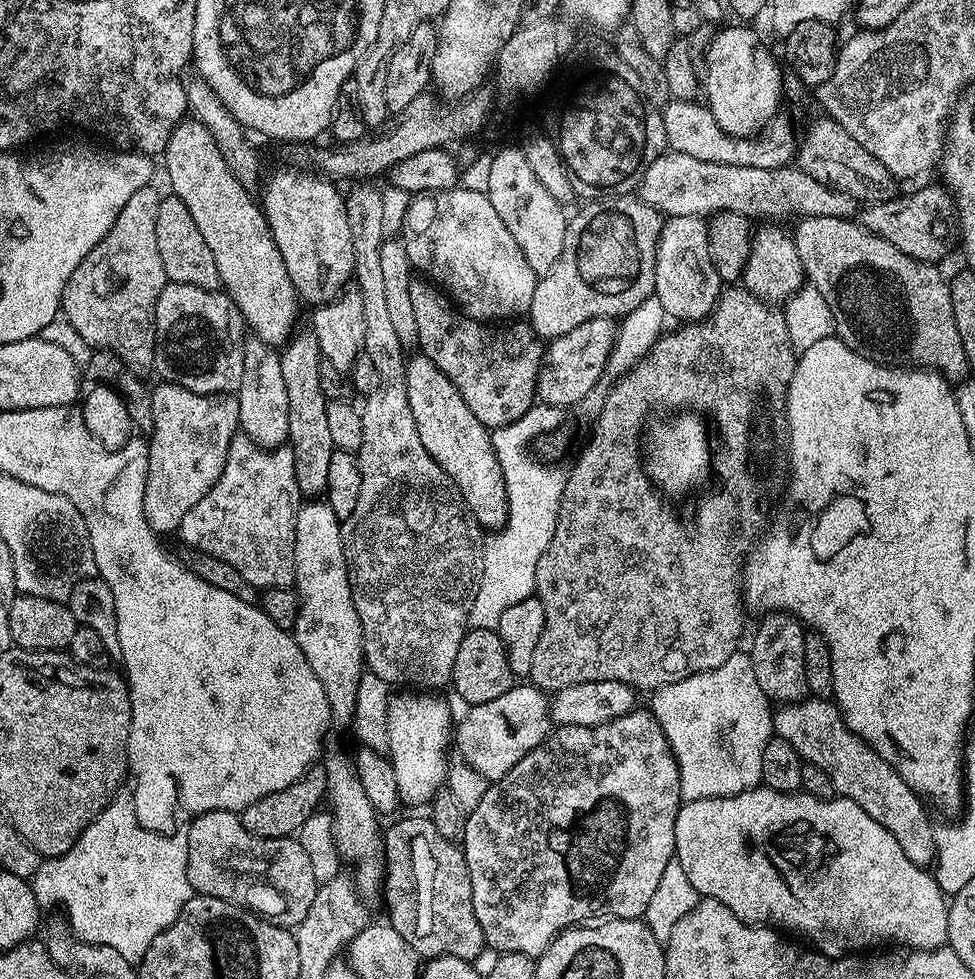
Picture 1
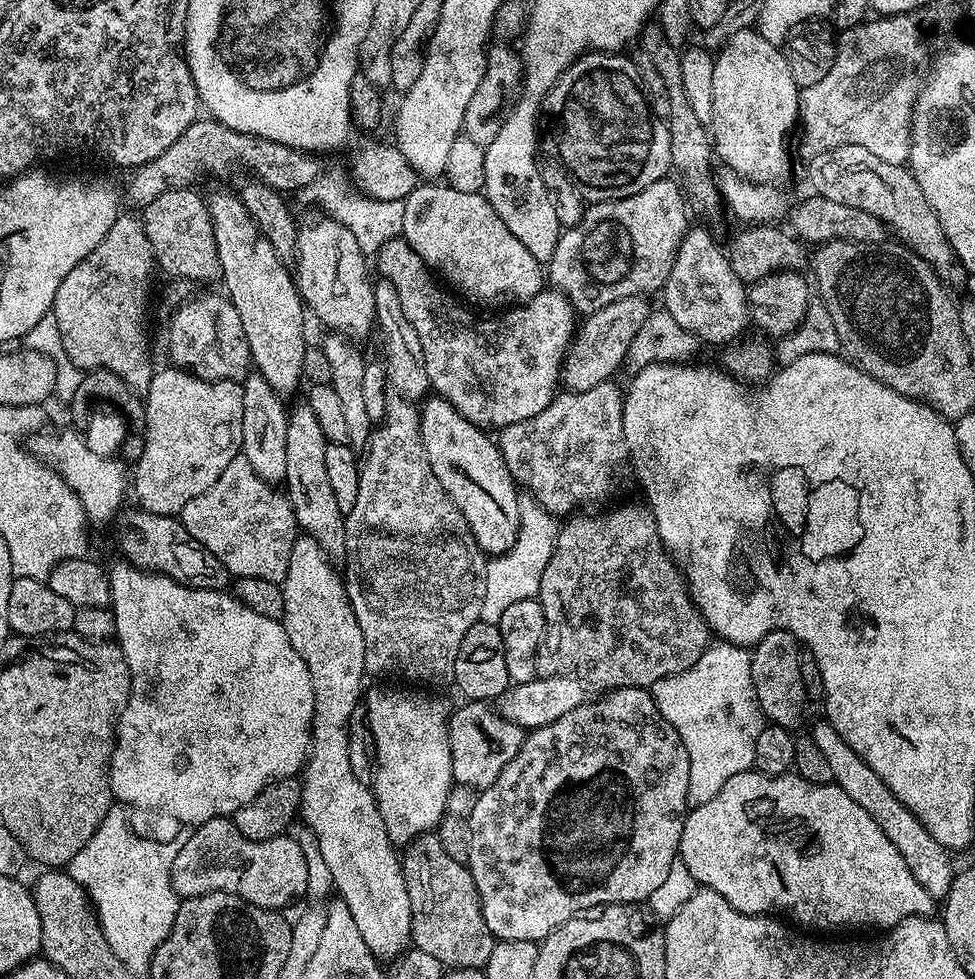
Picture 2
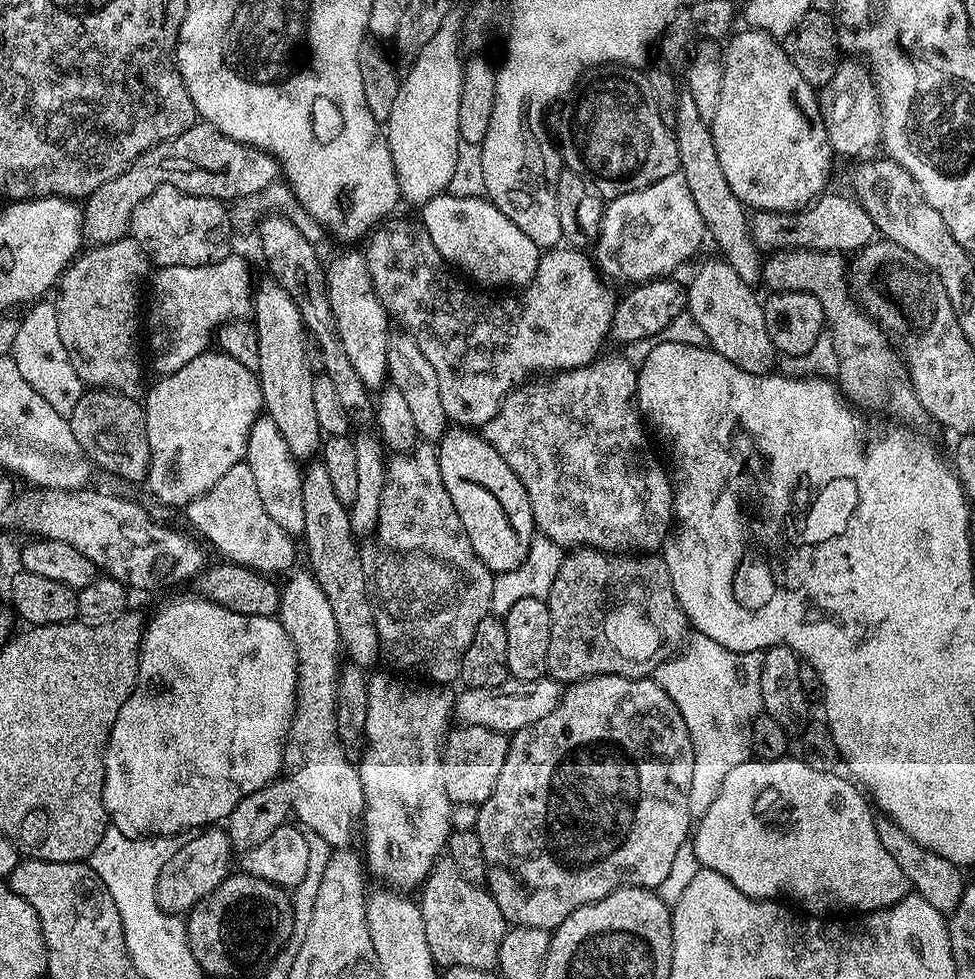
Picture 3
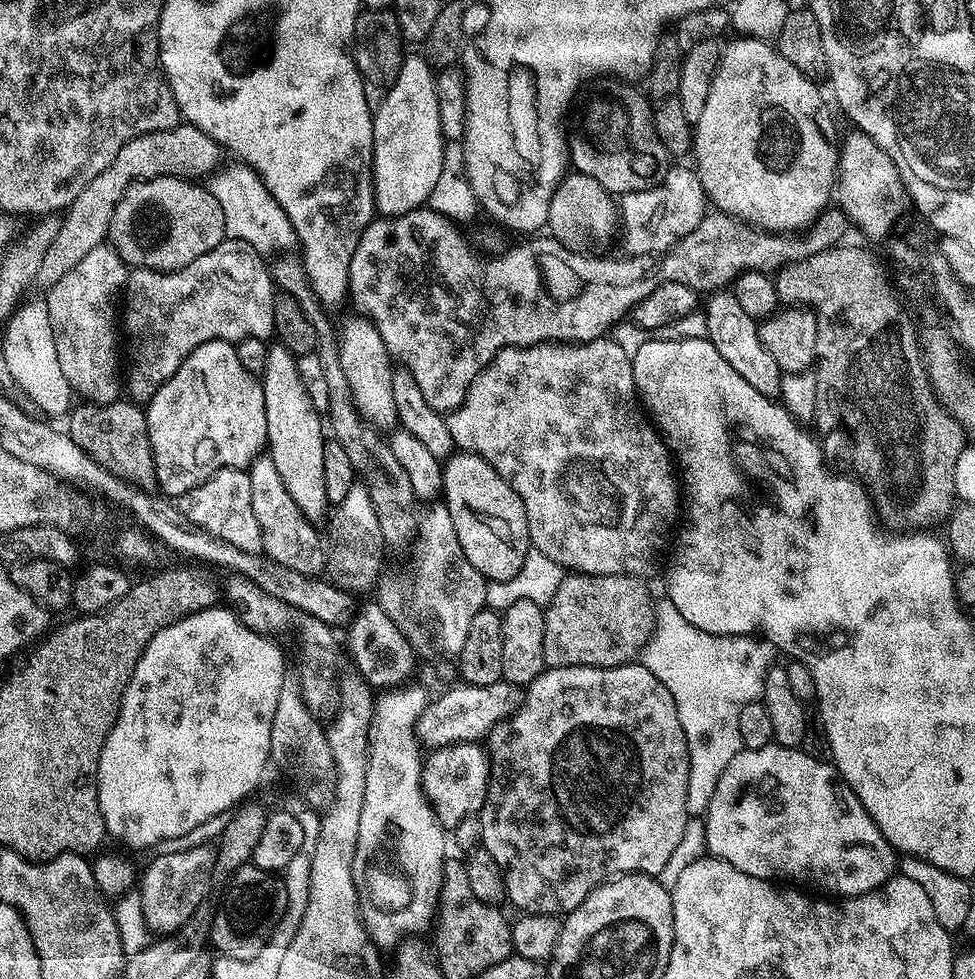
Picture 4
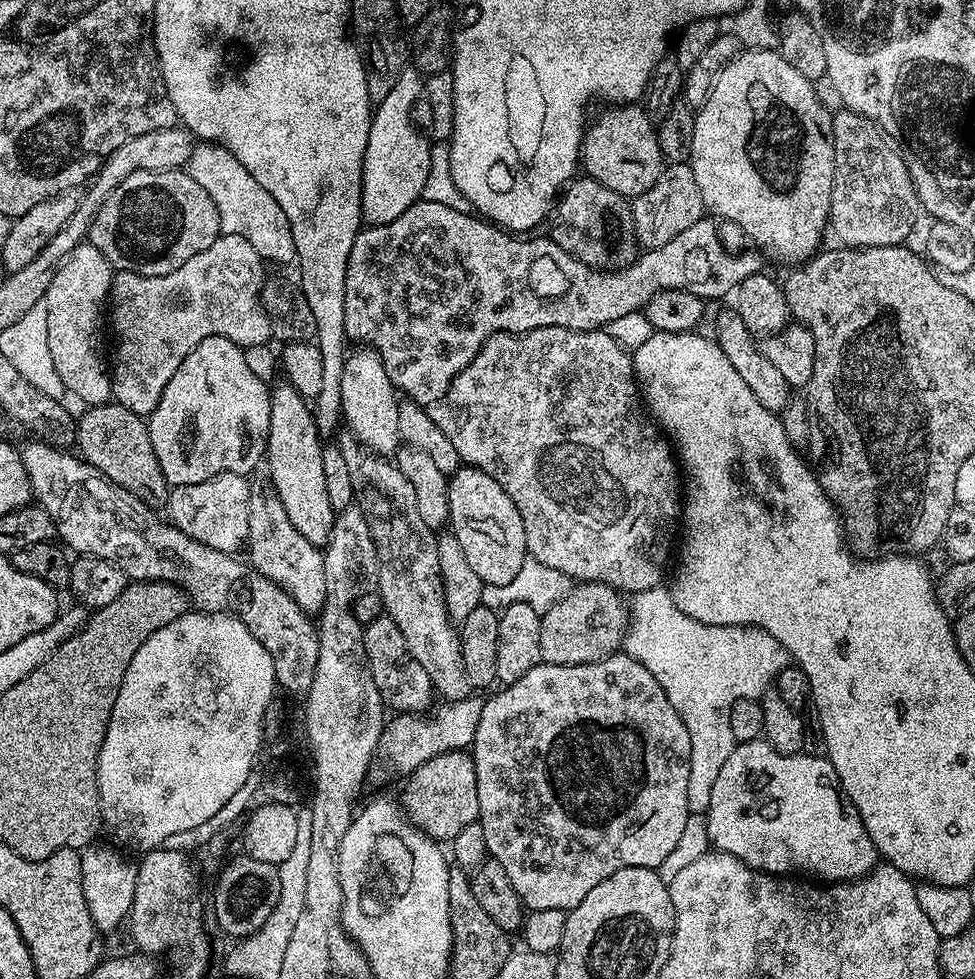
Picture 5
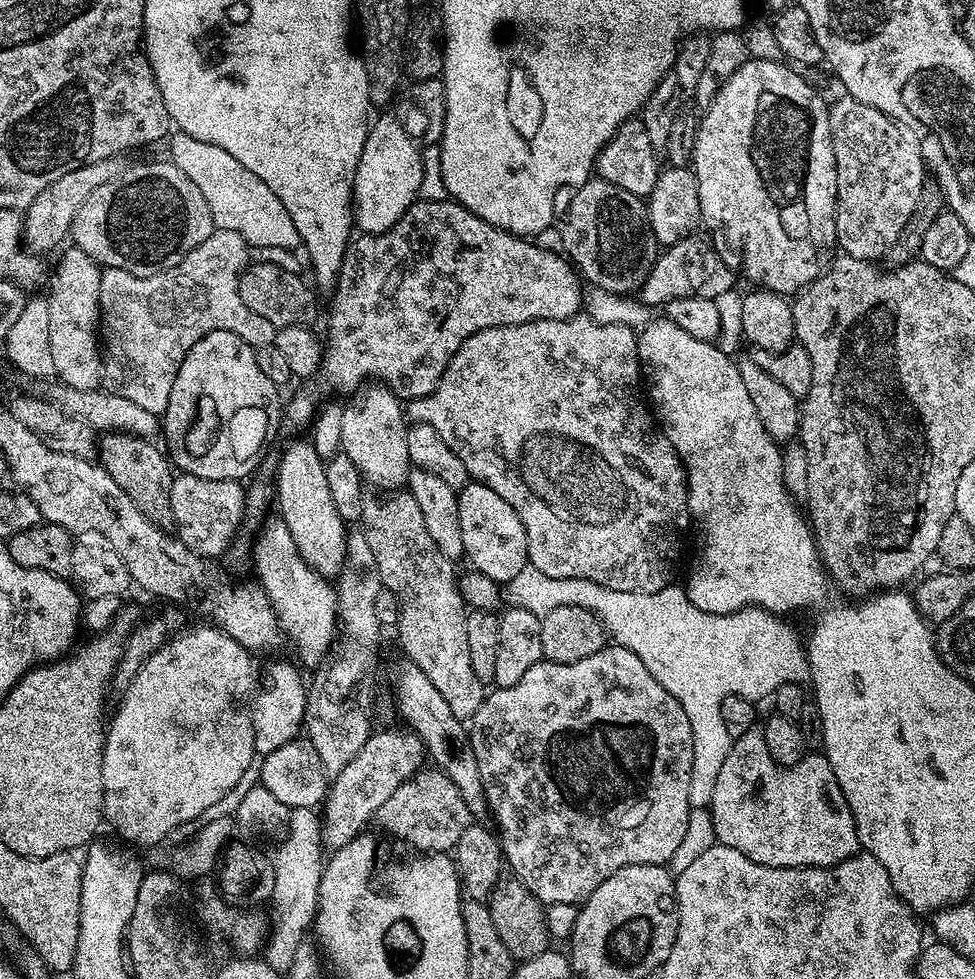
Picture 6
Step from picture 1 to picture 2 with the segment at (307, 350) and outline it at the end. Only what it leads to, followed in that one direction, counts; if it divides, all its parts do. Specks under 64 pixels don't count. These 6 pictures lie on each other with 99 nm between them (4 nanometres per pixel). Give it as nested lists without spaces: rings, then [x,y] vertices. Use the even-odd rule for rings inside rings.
[[[300,402],[296,409],[293,407],[286,426],[286,474],[282,484],[296,515],[299,531],[304,534],[314,530],[314,534],[320,532],[322,536],[328,536],[328,532],[344,528],[344,522],[338,522],[338,501],[334,499],[334,489],[326,475],[328,446],[328,439],[322,434],[322,426],[318,424],[318,417],[311,406]]]

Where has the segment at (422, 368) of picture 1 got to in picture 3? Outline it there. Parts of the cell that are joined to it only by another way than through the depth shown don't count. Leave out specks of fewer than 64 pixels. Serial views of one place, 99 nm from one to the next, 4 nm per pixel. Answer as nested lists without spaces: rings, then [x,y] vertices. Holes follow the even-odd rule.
[[[452,426],[438,442],[440,473],[454,502],[454,510],[470,538],[474,554],[494,574],[509,572],[522,562],[534,535],[532,511],[522,482],[483,435],[464,426]]]

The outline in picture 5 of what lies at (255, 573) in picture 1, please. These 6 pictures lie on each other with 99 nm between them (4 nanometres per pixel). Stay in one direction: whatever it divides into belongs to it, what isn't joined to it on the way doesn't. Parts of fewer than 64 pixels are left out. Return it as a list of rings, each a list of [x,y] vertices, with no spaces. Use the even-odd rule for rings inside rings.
[[[220,472],[214,478],[194,482],[193,484],[177,484],[168,493],[166,505],[167,519],[182,534],[194,538],[199,544],[210,546],[219,552],[236,554],[247,545],[248,531],[250,530],[250,514],[248,503],[254,491],[253,485],[248,485],[249,477],[238,472]]]

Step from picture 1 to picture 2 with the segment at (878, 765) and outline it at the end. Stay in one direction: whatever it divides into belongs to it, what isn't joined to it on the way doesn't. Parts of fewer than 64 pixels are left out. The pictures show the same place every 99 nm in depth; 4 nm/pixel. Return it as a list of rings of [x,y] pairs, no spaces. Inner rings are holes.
[[[821,722],[814,725],[810,730],[810,737],[830,762],[833,781],[842,790],[846,790],[846,794],[850,794],[850,798],[854,798],[854,802],[858,802],[858,806],[862,806],[862,810],[866,810],[866,814],[870,814],[870,818],[878,822],[878,826],[882,826],[882,834],[886,834],[886,838],[894,842],[898,854],[906,858],[906,866],[910,866],[910,874],[918,878],[918,886],[934,898],[947,896],[952,879],[957,874],[957,869],[952,868],[953,853],[944,848],[942,842],[938,842],[938,838],[934,838],[934,834],[930,834],[930,830],[922,826],[922,822],[918,822],[913,812],[898,800],[894,790],[890,790],[890,786],[886,786],[886,782],[882,782],[882,778],[878,778],[874,770],[870,770],[864,759],[850,750],[850,746],[840,737],[838,730],[834,730],[832,724]]]

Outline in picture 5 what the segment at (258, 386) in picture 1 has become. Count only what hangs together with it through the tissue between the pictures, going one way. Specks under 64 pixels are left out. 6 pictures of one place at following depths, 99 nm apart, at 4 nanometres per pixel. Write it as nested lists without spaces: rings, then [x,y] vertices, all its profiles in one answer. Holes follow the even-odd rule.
[[[253,491],[248,503],[250,530],[246,545],[247,559],[251,567],[280,585],[301,610],[307,614],[319,613],[327,602],[324,553],[317,545],[302,538],[302,534],[298,534],[294,522],[290,522],[290,514],[286,514],[286,506],[282,506],[275,491],[267,491]]]

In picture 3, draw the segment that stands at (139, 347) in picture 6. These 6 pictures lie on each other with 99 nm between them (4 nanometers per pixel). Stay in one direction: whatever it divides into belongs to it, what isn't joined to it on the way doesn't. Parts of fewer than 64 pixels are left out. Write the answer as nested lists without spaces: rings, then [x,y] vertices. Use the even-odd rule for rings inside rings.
[[[229,254],[223,256],[220,260],[216,260],[213,264],[199,264],[198,266],[166,266],[165,268],[156,268],[151,273],[150,284],[152,280],[152,289],[147,289],[146,292],[146,328],[148,324],[148,356],[152,359],[152,368],[161,377],[168,376],[174,370],[182,370],[182,366],[186,366],[186,362],[190,362],[194,358],[198,358],[209,347],[208,338],[213,337],[213,334],[223,324],[228,324],[232,321],[243,321],[245,317],[252,311],[254,303],[254,280],[248,277],[248,264],[240,256]]]

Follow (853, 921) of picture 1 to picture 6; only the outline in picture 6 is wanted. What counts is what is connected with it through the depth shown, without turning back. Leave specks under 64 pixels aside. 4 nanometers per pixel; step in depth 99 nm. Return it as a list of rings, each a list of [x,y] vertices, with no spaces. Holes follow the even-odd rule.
[[[759,727],[735,737],[726,763],[718,773],[714,798],[710,805],[716,839],[734,850],[742,850],[746,858],[762,866],[775,868],[833,868],[838,862],[861,851],[854,814],[834,778],[834,770],[826,758],[805,758],[784,768],[770,758],[766,738]]]

